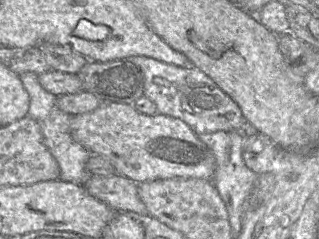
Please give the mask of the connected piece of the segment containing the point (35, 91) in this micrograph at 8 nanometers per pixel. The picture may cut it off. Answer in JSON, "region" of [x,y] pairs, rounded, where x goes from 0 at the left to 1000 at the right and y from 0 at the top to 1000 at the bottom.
{"region":[[[75,301],[60,318],[94,410],[88,485],[122,519],[138,598],[185,690],[188,749],[260,774],[295,728],[285,728],[270,699],[285,636],[226,577],[219,502],[232,481],[216,481],[185,456],[179,402],[129,360],[119,335],[119,310]]]}

